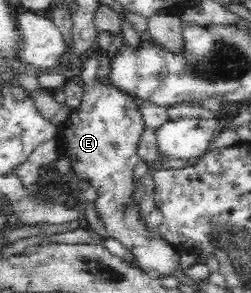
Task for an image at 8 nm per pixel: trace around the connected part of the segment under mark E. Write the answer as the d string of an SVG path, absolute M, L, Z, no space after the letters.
M98 31L97 50L82 57L83 96L77 112L70 114L56 136L61 153L73 159L71 168L77 178L89 180L89 186L96 189L94 207L101 223L110 237L123 243L131 250L130 256L137 259L141 270L159 277L171 276L175 270L184 274L179 267L178 252L173 250L157 230L149 231L145 221L139 219L140 203L133 196L135 180L133 171L140 160L138 145L146 125L137 105L137 100L115 88L109 82L100 82L98 77L101 56L110 54L117 41L109 32Z

